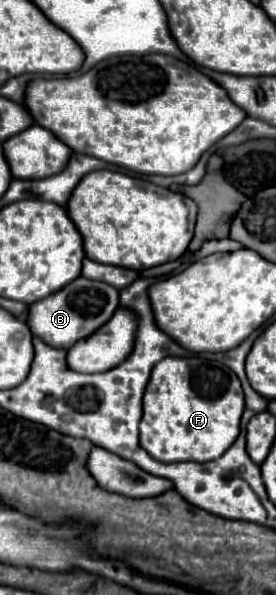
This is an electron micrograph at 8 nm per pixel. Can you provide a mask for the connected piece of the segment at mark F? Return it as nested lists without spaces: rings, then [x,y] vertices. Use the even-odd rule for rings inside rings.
[[[167,357],[153,367],[143,397],[141,447],[163,463],[213,461],[239,435],[243,407],[241,383],[229,367],[201,357]]]

